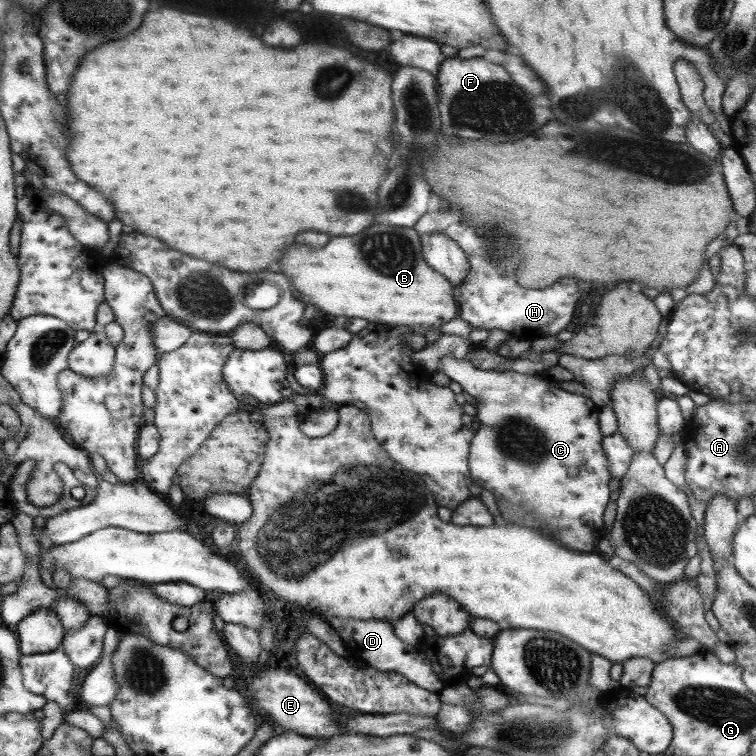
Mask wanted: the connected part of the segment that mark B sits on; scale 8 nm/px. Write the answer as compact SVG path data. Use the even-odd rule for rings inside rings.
M373 222L368 228L351 236L333 236L319 250L291 244L285 248L279 264L281 274L285 274L291 288L299 291L301 302L305 306L312 304L332 317L363 318L368 323L407 326L412 332L423 332L427 328L440 327L458 316L458 304L453 298L451 284L425 263L421 255L420 237L413 228Z

